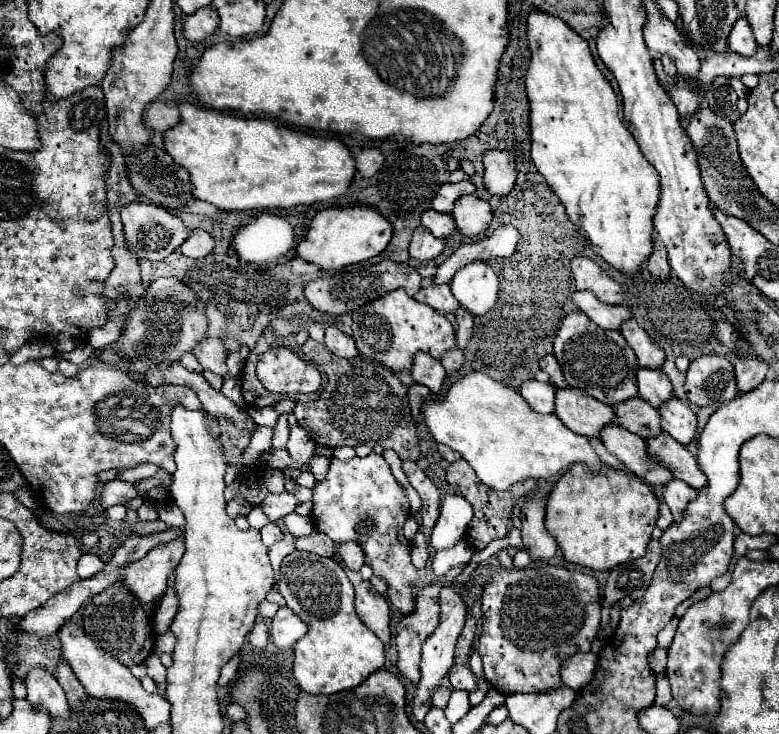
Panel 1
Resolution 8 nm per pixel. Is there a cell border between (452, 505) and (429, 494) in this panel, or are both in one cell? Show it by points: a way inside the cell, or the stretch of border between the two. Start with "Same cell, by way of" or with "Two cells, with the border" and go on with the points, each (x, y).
Two cells, with the border (432, 529), (434, 529), (434, 526), (436, 525), (439, 516), (439, 503), (441, 503), (442, 494)

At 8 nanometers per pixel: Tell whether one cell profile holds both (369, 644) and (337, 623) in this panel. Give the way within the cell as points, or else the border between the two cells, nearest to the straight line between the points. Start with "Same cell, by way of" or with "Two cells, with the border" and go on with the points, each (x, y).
Same cell, by way of (359, 645)

